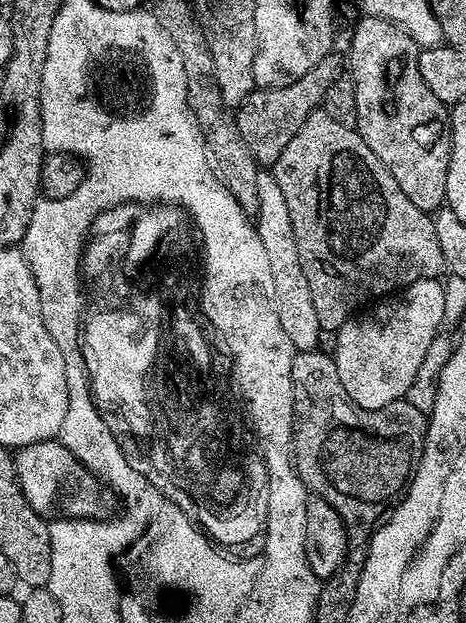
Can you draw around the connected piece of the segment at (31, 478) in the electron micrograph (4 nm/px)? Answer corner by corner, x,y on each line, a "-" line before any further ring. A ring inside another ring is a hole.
60,439
44,440
16,449
17,481
27,502
39,515
46,518
101,518
109,504
101,493
101,484
76,456
61,444

